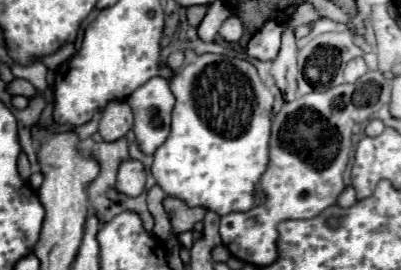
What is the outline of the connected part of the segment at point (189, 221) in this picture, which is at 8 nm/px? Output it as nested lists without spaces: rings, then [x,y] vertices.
[[[165,197],[163,205],[165,205],[165,211],[167,211],[169,219],[171,219],[175,235],[191,231],[193,225],[205,217],[203,207],[193,207],[191,209],[191,207],[187,207],[183,201],[179,201],[175,197]]]

